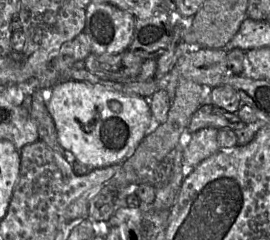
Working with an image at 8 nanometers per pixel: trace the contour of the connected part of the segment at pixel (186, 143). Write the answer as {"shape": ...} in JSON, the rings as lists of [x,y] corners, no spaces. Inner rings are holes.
{"shape":[[[207,127],[190,133],[182,143],[184,177],[193,171],[203,160],[220,150],[218,129]]]}

